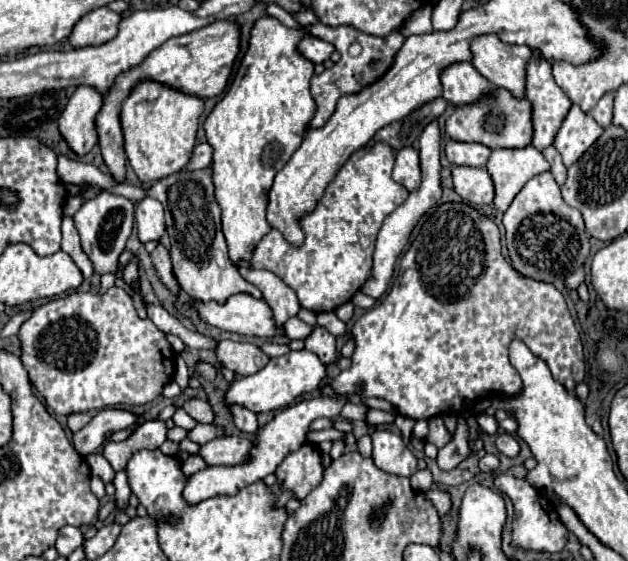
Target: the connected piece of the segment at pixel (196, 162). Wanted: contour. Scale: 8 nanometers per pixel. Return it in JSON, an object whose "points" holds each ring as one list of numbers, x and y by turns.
{"points":[[199,143,193,149,193,157,191,157,191,161,189,161,189,165,185,169,187,171,197,171,197,169,209,167,211,165,211,155,213,155,213,149,207,143]]}

